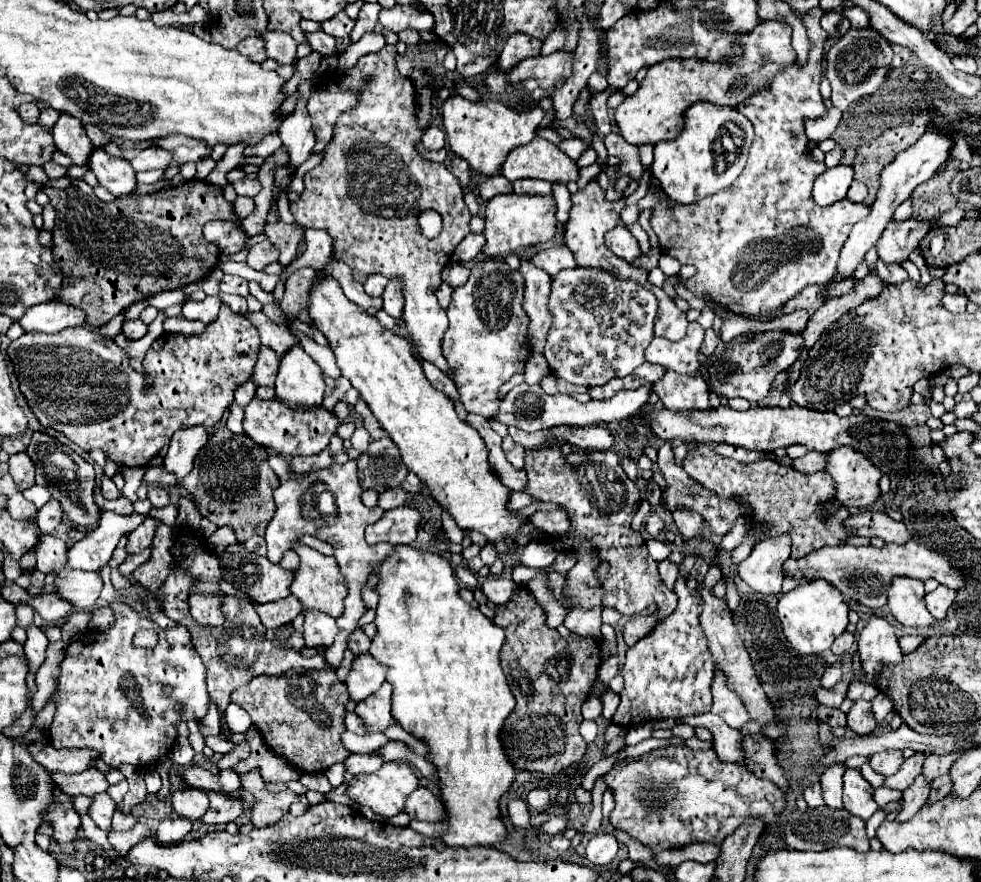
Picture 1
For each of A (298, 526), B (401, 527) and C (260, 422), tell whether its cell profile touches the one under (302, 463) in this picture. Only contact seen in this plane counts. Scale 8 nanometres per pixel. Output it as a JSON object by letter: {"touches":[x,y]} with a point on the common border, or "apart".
{"A":{"touches":[305,474]},"B":"apart","C":{"touches":[308,455]}}

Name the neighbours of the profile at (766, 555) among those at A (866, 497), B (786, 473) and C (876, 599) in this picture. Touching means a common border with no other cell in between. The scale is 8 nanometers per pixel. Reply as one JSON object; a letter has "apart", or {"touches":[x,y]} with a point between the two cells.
{"A":"apart","B":{"touches":[776,535]},"C":{"touches":[783,566]}}

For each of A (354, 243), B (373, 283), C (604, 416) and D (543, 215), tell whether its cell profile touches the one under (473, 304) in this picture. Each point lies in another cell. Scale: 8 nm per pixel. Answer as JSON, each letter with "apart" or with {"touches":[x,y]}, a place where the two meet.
{"A":{"touches":[441,345]},"B":"apart","C":{"touches":[497,408]},"D":{"touches":[493,257]}}

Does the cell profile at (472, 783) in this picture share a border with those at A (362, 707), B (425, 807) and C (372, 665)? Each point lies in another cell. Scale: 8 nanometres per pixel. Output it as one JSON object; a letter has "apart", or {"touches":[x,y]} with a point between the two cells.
{"A":{"touches":[390,700]},"B":{"touches":[444,807]},"C":{"touches":[381,663]}}

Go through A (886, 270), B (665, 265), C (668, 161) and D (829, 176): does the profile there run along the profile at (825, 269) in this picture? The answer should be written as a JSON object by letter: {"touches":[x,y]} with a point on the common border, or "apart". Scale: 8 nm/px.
{"A":"apart","B":{"touches":[672,256]},"C":{"touches":[733,180]},"D":{"touches":[813,196]}}

